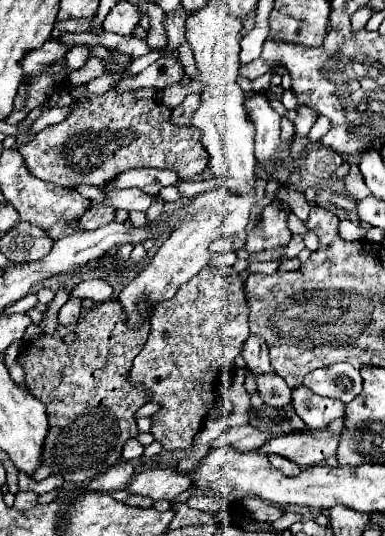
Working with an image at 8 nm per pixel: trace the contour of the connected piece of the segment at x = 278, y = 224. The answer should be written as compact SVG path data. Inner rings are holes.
M274 199L264 211L262 211L262 221L260 225L252 227L248 233L248 239L244 243L244 249L248 253L258 253L258 251L266 251L266 249L278 249L278 247L286 247L290 241L292 231L286 225L286 211L280 211L278 205L282 201Z

